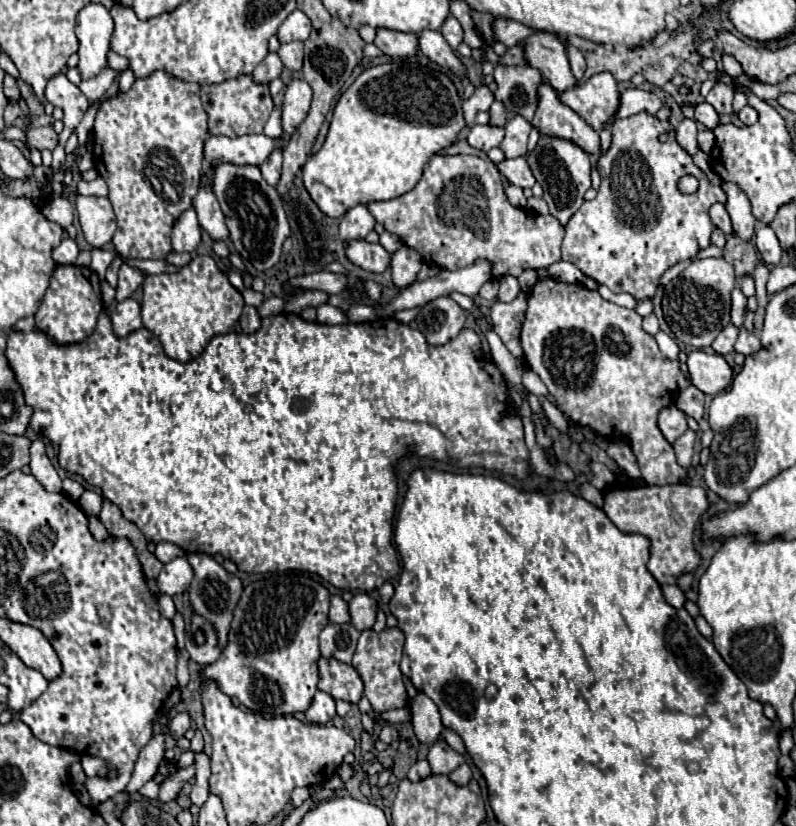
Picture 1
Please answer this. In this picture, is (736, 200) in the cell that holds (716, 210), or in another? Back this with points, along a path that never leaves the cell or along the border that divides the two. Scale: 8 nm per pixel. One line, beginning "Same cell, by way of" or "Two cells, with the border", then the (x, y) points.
Two cells, with the border (725, 205), (725, 208), (727, 209), (729, 216), (731, 217), (731, 222), (733, 223), (735, 235)

